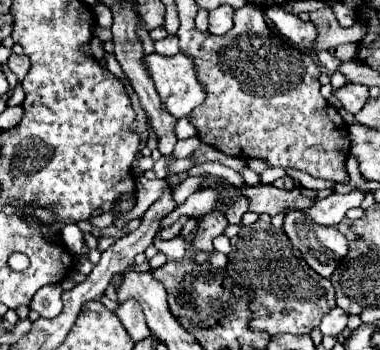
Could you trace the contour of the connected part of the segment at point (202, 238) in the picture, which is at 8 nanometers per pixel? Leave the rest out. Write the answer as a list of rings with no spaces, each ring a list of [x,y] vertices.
[[[213,210],[213,212],[205,214],[197,224],[197,232],[195,232],[195,240],[193,240],[195,250],[213,252],[213,238],[223,234],[227,226],[229,226],[229,222],[225,220],[225,214],[221,210]]]

